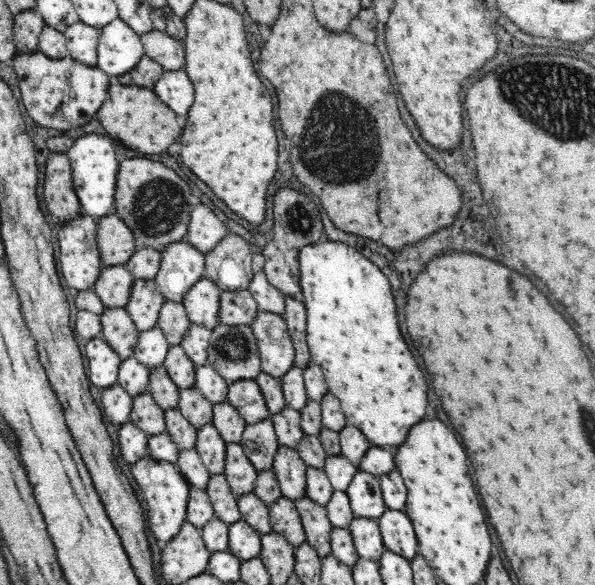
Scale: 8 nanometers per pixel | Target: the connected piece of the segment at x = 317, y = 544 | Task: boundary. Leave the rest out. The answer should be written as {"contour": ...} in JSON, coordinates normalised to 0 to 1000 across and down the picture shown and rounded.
{"contour":[[[516,850],[497,855],[494,860],[509,896],[514,925],[533,940],[539,956],[550,952],[558,945],[555,915],[560,899],[551,885],[548,867]]]}

